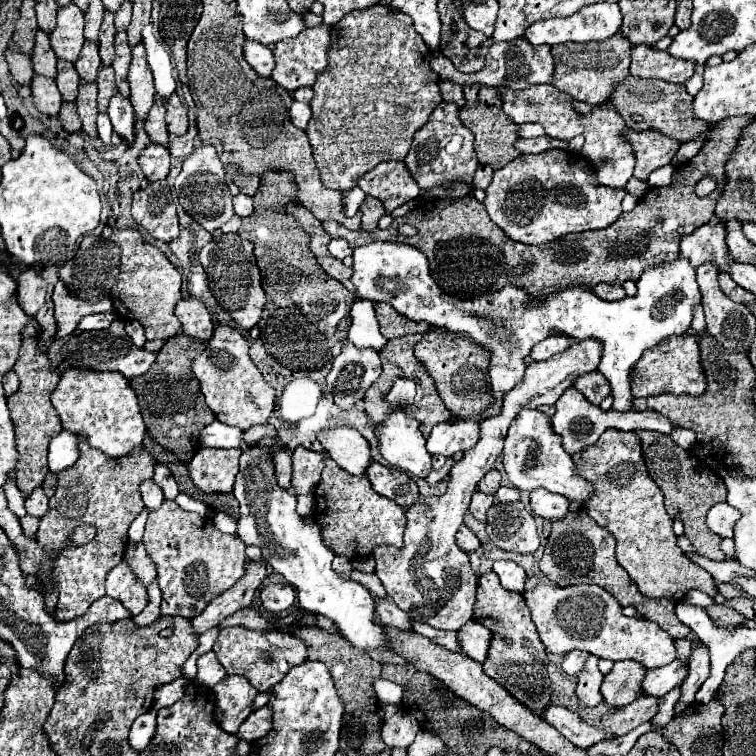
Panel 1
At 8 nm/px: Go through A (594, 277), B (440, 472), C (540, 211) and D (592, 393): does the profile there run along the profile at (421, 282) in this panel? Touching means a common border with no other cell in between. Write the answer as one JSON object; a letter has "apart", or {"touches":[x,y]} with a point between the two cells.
{"A":{"touches":[474,296]},"B":{"touches":[442,455]},"C":"apart","D":{"touches":[606,380]}}

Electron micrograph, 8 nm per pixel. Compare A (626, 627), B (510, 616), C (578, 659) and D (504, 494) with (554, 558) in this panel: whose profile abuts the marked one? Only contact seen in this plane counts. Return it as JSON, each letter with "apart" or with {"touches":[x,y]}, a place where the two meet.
{"A":{"touches":[596,585]},"B":"apart","C":"apart","D":"apart"}

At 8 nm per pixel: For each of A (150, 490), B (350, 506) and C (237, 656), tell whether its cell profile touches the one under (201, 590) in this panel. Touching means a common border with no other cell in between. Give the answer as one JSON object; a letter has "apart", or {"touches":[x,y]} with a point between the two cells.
{"A":{"touches":[158,506]},"B":"apart","C":"apart"}

